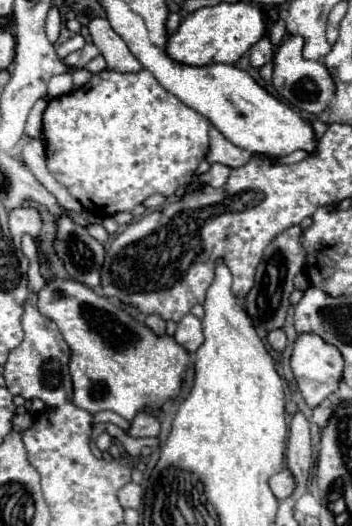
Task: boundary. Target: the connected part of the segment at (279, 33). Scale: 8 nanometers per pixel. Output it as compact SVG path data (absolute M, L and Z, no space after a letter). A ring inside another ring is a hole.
M279 19L273 27L271 27L271 31L269 31L269 39L271 39L271 43L277 47L283 39L285 39L285 35L287 35L287 29L285 29L285 21L283 19Z

